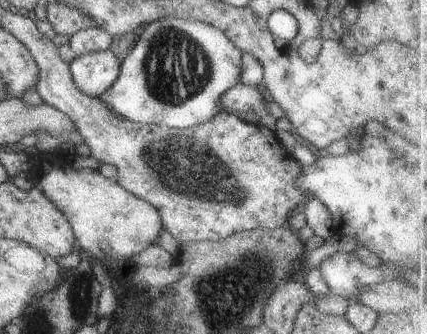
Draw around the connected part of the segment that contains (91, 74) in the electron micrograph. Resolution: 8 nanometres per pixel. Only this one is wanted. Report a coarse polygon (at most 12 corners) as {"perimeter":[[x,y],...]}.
{"perimeter":[[108,51],[77,56],[70,71],[85,95],[99,98],[119,77]]}

